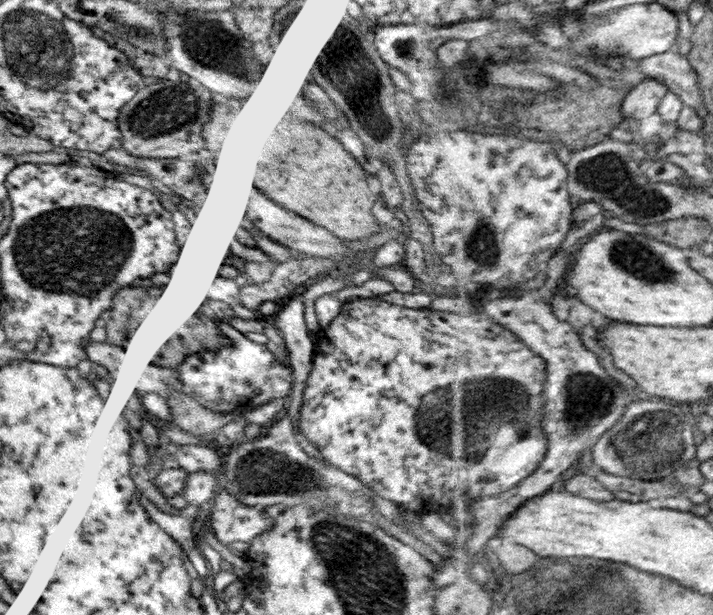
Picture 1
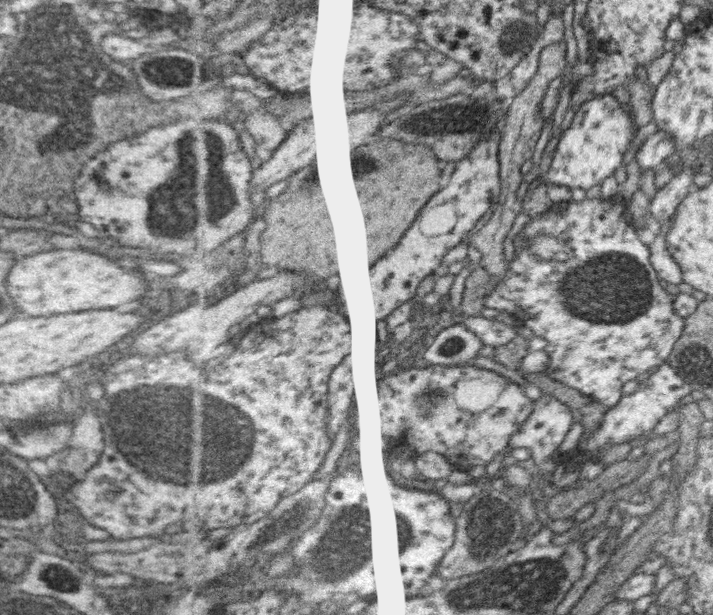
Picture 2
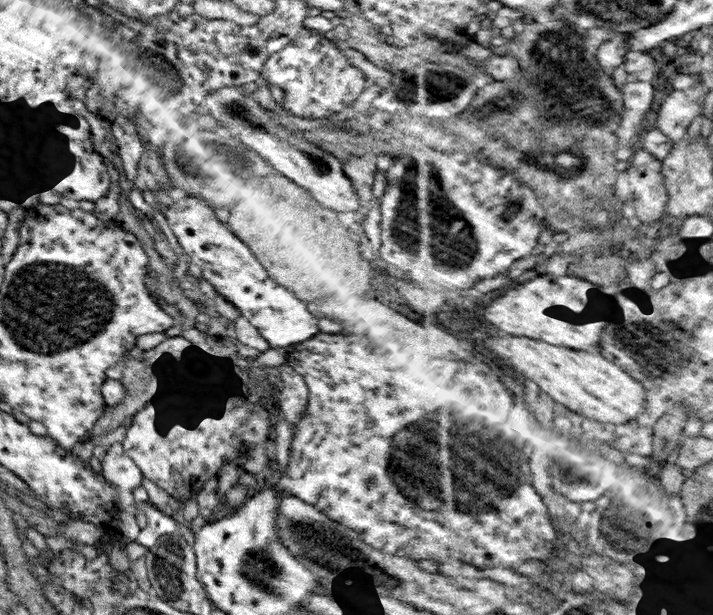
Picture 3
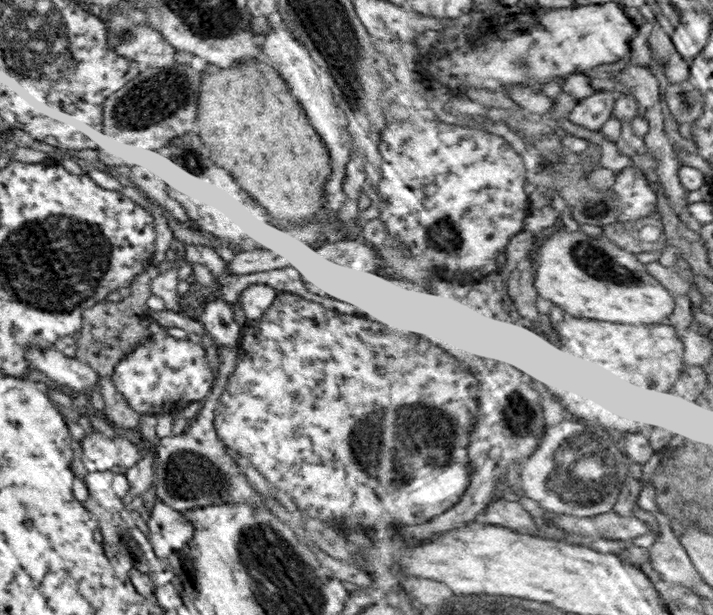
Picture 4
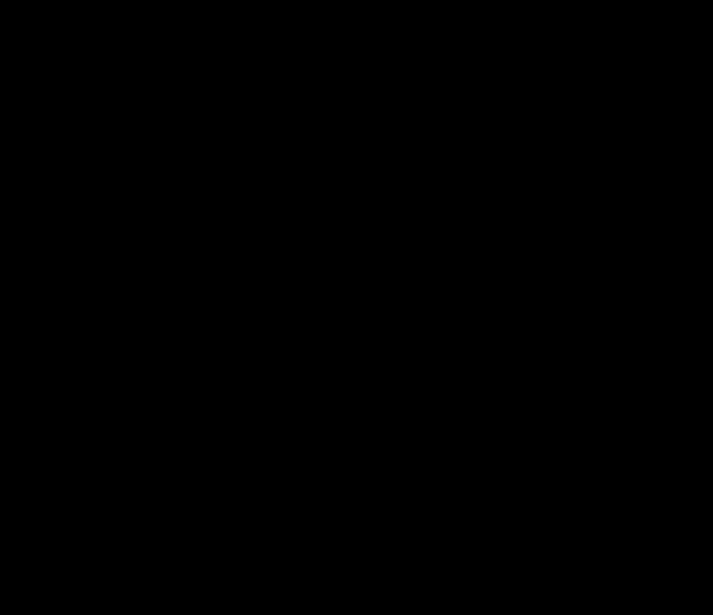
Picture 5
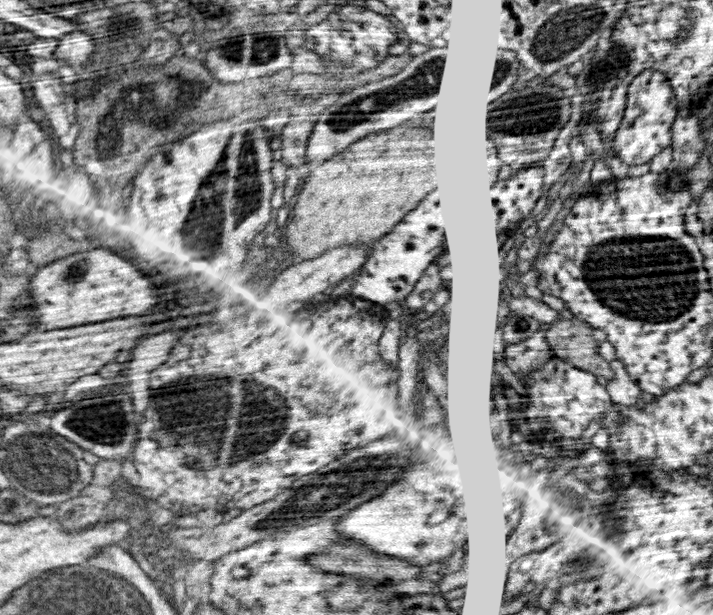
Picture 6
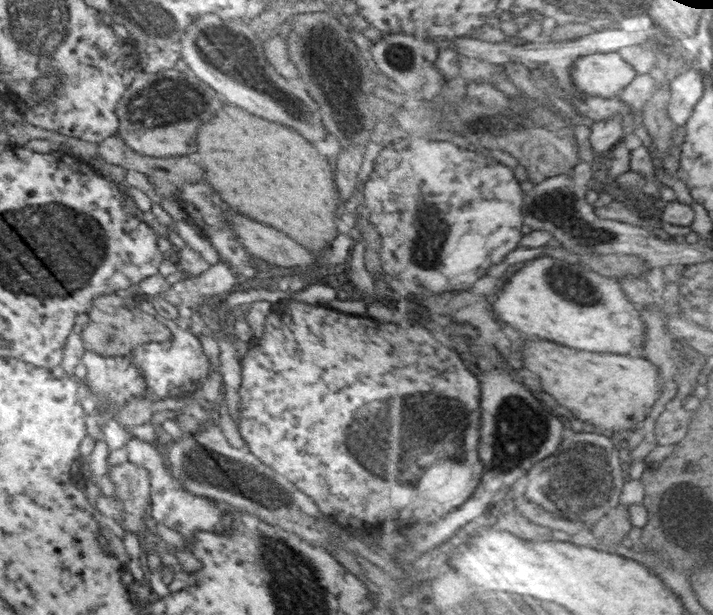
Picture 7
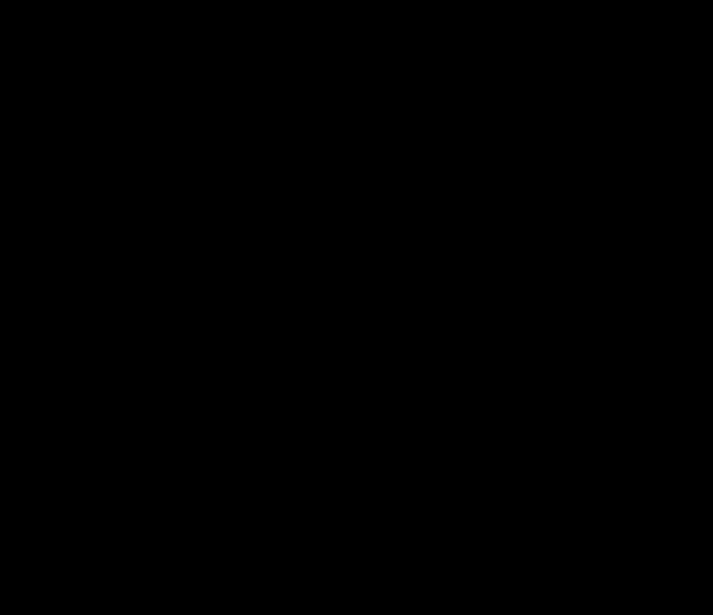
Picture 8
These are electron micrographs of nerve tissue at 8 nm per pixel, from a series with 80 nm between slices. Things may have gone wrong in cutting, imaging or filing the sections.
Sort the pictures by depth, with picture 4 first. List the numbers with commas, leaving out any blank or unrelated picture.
4, 1, 7, 6, 3, 2

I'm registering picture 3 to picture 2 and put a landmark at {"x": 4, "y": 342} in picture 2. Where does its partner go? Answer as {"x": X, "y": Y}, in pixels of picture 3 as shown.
{"x": 599, "y": 374}

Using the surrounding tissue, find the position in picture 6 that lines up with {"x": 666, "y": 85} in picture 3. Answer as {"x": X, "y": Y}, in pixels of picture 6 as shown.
{"x": 20, "y": 71}

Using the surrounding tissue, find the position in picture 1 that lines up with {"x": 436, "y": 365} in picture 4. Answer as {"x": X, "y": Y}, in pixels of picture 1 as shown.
{"x": 501, "y": 346}

